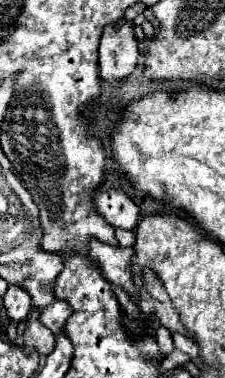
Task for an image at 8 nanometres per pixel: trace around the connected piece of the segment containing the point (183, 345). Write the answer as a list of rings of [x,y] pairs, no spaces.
[[[175,333],[172,334],[172,340],[174,340],[174,346],[176,346],[178,350],[188,354],[190,358],[198,354],[198,352],[194,352],[194,344],[190,344],[190,342],[186,340],[186,336],[182,336],[182,334]]]

